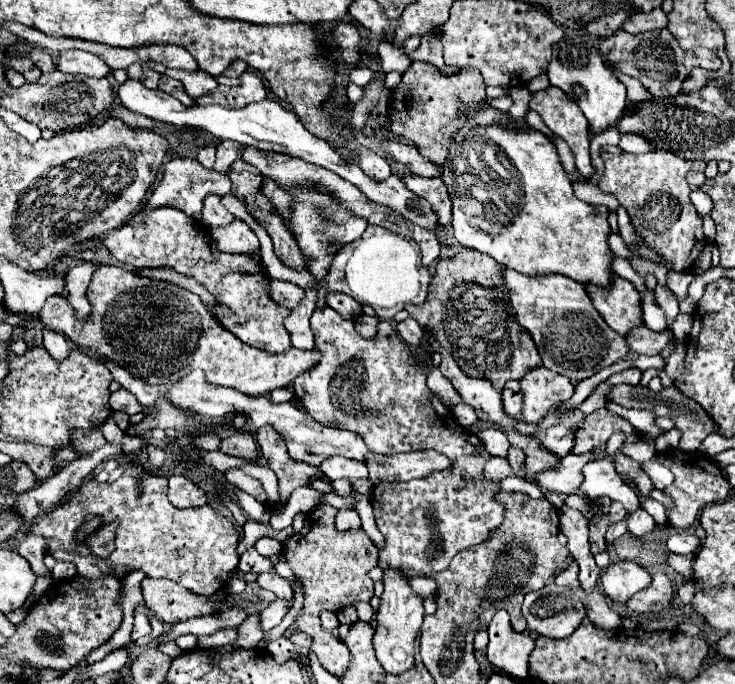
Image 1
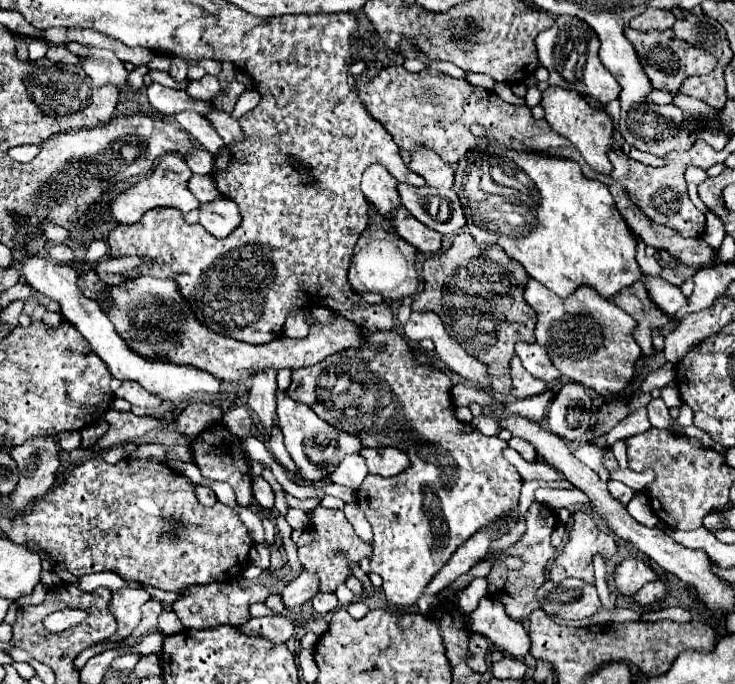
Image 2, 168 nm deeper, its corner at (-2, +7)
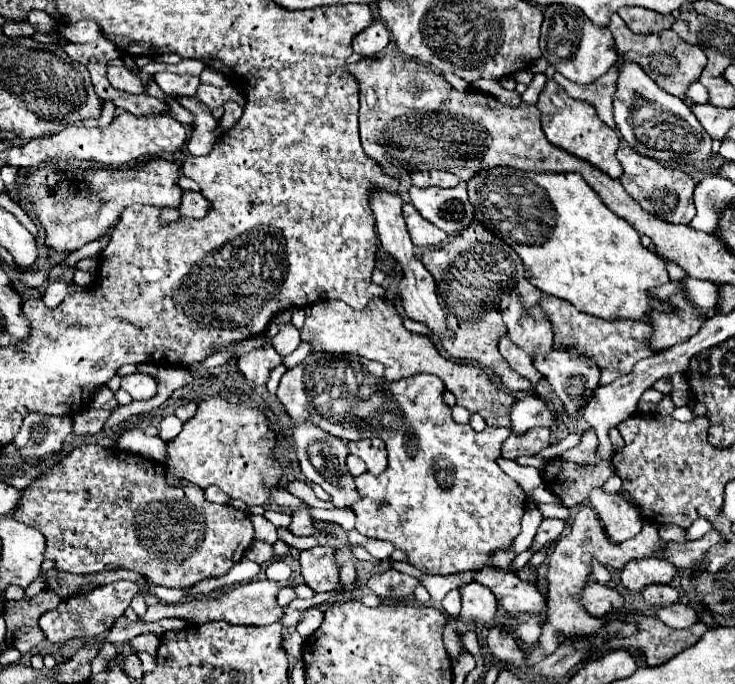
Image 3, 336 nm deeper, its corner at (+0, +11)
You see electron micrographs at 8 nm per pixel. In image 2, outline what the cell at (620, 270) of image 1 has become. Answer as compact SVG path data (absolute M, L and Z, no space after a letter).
M646 275L646 277L642 277L642 283L648 289L652 301L668 315L674 315L678 309L688 305L688 297L680 291L680 287L670 285L660 277Z

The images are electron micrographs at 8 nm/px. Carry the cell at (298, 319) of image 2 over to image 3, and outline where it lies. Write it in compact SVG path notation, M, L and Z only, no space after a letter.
M282 323L278 335L274 337L274 349L284 357L292 353L300 345L300 329L296 329L292 323Z

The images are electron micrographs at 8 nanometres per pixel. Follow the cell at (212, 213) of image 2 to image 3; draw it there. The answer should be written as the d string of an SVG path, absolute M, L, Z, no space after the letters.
M184 193L184 195L182 195L180 213L182 213L184 217L200 219L200 217L206 217L208 211L210 211L208 199L204 199L200 193Z

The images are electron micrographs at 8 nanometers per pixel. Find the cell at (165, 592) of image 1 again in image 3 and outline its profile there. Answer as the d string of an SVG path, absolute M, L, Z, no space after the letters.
M260 579L260 581L250 581L244 585L238 585L226 593L220 593L218 597L202 597L202 599L190 599L190 601L180 601L176 605L164 605L158 603L154 607L148 607L146 615L142 621L156 621L164 617L180 617L188 621L190 625L204 625L208 621L228 621L234 625L270 625L278 621L284 615L284 609L276 603L278 595L278 583L270 579Z

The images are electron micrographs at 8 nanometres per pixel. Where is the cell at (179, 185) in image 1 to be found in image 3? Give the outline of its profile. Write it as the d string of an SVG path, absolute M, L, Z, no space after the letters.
M152 157L148 163L138 163L126 171L92 171L78 169L62 173L54 165L44 165L28 173L28 199L46 229L46 245L56 251L76 251L82 245L100 239L114 227L122 211L134 203L178 207L182 201L182 189L176 185L180 167L162 157Z

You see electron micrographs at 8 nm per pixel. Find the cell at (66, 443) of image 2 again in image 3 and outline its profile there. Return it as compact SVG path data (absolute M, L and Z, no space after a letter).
M88 409L84 413L78 413L72 423L72 433L78 437L96 435L102 431L102 425L108 417L110 417L110 413L104 409Z

